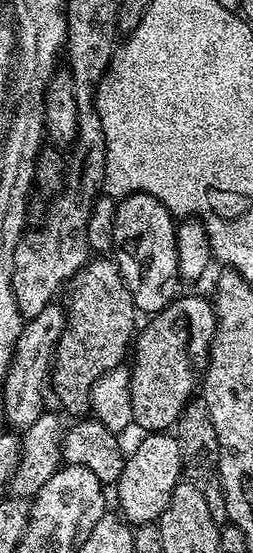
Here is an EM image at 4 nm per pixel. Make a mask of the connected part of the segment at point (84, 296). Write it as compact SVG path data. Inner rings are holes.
M110 258L87 259L85 266L65 285L65 296L66 325L58 339L58 347L54 350L52 371L48 380L52 385L53 399L55 396L62 403L61 411L71 412L74 418L82 418L90 412L90 391L94 383L108 370L119 367L125 361L122 359L125 356L127 359L131 351L132 341L136 336L136 324L134 328L136 309L132 294L120 274L118 265Z

